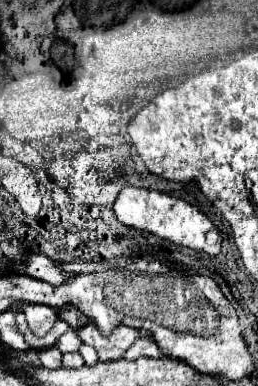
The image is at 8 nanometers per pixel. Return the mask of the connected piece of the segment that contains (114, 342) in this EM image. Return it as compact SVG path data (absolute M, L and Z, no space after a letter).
M89 322L85 328L79 330L79 338L81 342L93 346L99 354L101 360L117 360L123 358L123 354L129 350L129 346L141 336L141 332L137 328L129 328L129 326L117 326L109 336L101 334L99 328Z

